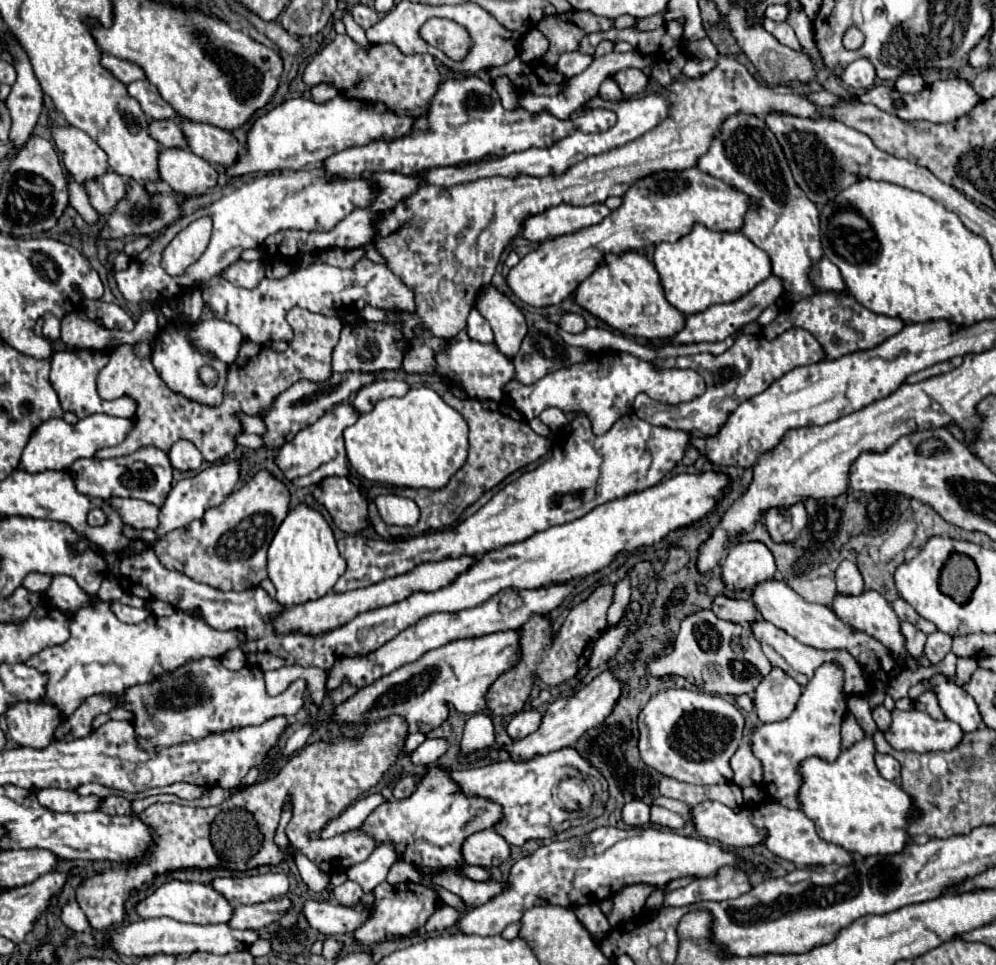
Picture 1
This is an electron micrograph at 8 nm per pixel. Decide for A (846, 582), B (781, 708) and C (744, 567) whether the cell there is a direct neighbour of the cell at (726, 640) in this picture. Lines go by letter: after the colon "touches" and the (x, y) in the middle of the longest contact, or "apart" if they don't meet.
A: apart
B: touches (762, 681)
C: apart

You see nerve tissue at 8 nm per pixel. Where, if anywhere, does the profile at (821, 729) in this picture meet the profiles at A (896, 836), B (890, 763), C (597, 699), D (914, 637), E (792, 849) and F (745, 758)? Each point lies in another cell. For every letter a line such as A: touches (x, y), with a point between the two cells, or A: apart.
A: touches (802, 772)
B: apart
C: apart
D: apart
E: touches (785, 806)
F: touches (759, 759)

